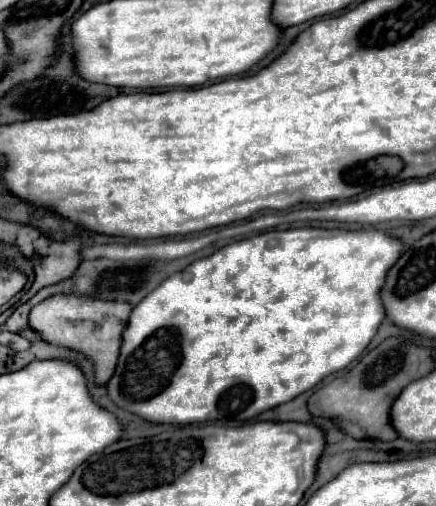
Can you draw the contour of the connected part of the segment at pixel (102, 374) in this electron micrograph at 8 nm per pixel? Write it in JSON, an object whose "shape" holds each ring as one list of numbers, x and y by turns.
{"shape":[[50,296,42,304,36,304,30,312,30,326,48,342,68,346,86,354,96,366,96,382,106,384,118,366,122,348,122,332,126,330,132,304,118,300,90,300,90,296]]}

